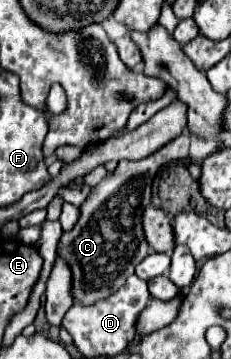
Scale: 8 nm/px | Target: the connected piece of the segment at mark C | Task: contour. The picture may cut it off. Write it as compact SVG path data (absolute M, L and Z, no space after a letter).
M179 135L167 145L163 145L153 155L139 161L119 161L117 169L109 173L101 185L95 185L89 197L79 207L79 219L71 231L63 231L57 255L69 265L73 273L71 293L73 299L81 305L93 305L115 293L127 277L135 273L135 267L145 255L151 253L151 247L143 233L143 209L151 205L151 185L157 171L171 163L189 157L189 135Z

